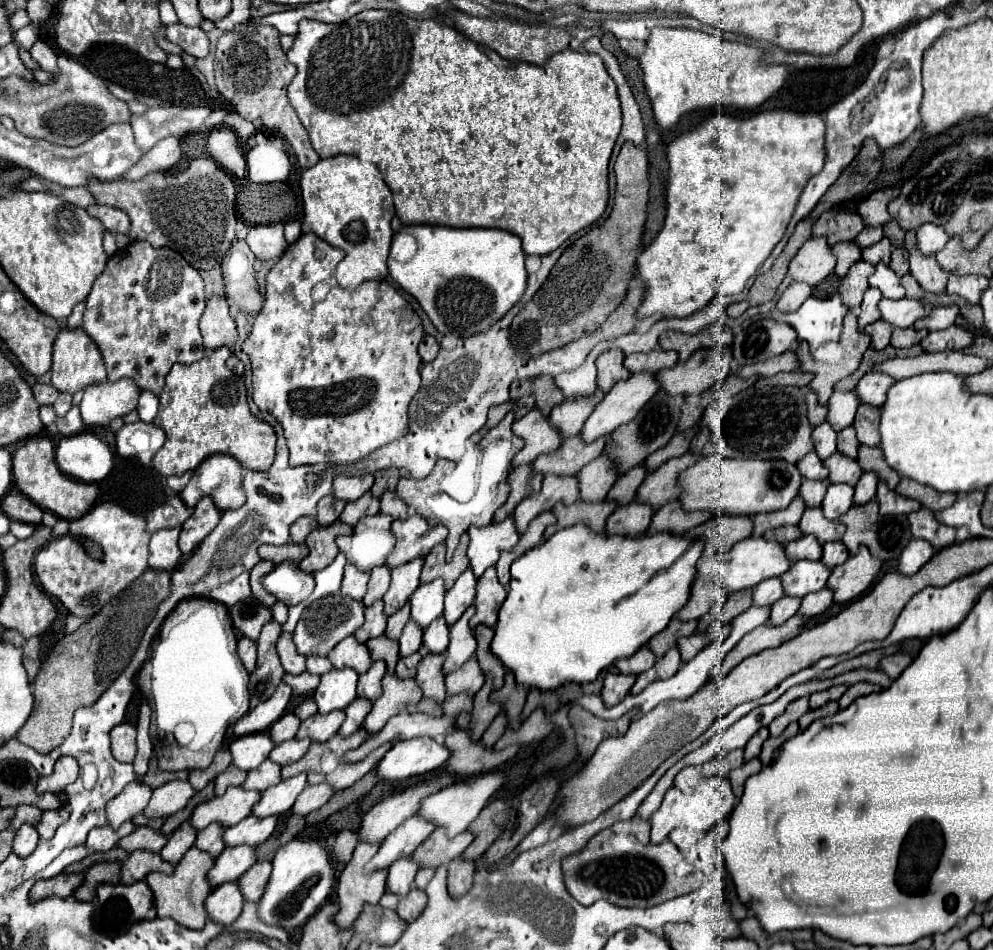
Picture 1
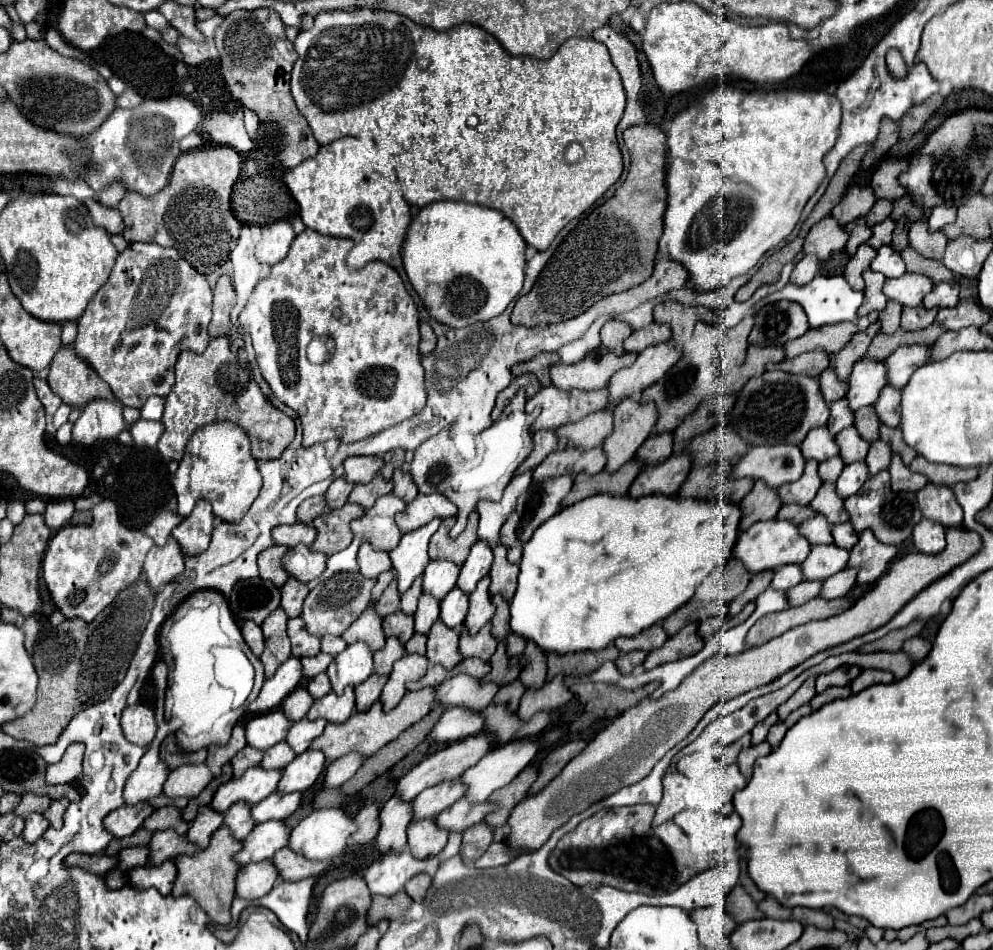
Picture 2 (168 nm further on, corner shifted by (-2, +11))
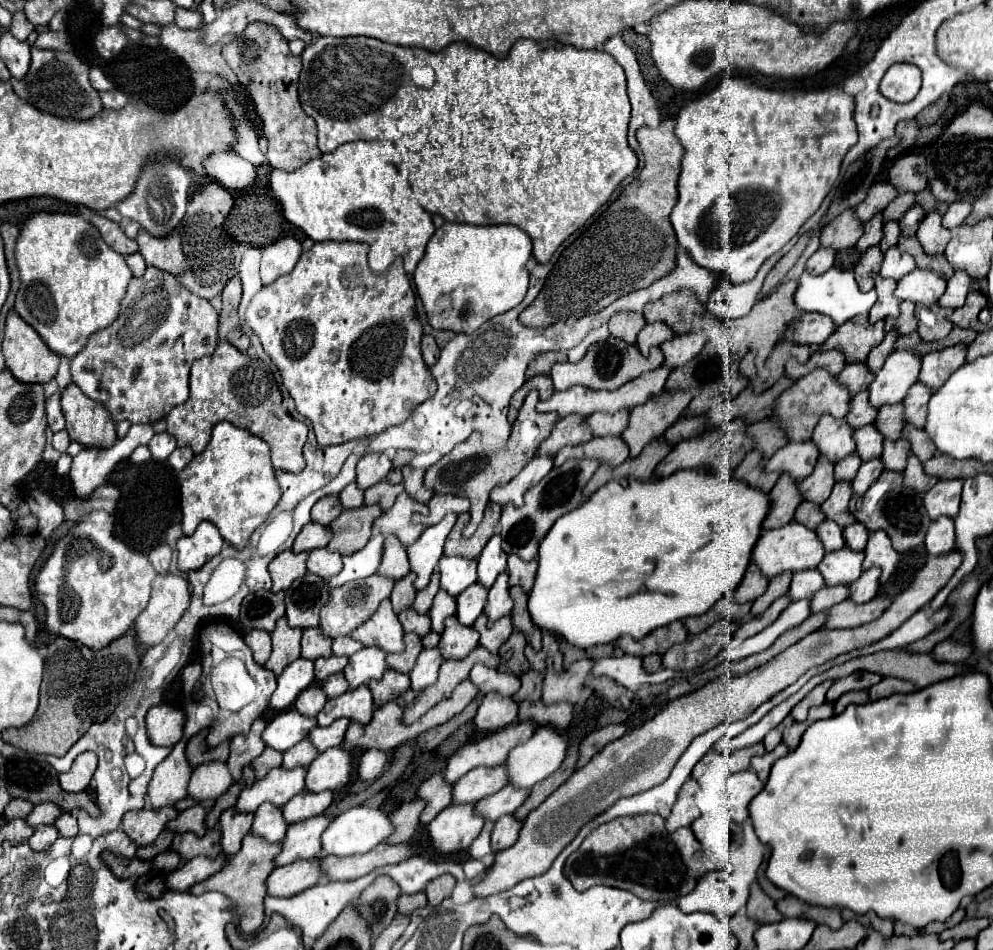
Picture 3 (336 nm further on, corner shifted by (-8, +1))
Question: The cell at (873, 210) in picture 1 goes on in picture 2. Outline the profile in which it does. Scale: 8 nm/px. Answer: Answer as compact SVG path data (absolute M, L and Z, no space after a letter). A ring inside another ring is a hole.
M889 157L889 159L881 161L881 165L877 167L877 171L873 173L873 179L871 179L877 199L895 201L907 193L905 187L899 183L899 173L903 171L903 165L905 165L905 159L893 161L893 157Z

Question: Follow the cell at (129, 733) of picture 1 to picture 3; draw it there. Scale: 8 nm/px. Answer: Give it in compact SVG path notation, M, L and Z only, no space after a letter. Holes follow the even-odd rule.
M169 705L151 707L145 717L147 737L157 747L173 747L181 739L183 719L185 719L183 711L175 707L169 707Z

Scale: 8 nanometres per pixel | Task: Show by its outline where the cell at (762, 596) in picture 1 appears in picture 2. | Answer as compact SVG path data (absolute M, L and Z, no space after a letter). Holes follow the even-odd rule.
M781 565L775 569L771 587L777 591L787 591L795 585L799 585L803 581L803 573L801 573L801 565Z

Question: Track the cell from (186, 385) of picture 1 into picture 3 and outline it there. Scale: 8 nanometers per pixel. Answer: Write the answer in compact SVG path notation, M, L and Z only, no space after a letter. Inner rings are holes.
M221 341L213 355L193 363L189 389L189 399L183 405L171 409L171 413L165 417L167 433L177 439L177 447L191 447L197 455L209 443L211 429L219 421L229 421L267 441L267 445L271 447L271 463L275 469L299 473L305 467L301 449L307 439L307 427L301 421L295 421L281 407L281 393L277 389L275 377L263 361L255 361L247 353L237 351L231 343Z

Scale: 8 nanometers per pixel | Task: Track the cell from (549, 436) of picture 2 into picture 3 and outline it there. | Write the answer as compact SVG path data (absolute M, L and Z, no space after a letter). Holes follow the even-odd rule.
M569 415L567 419L559 419L549 435L547 441L543 441L543 445L539 447L539 455L551 455L555 457L559 453L561 447L573 447L573 445L581 445L587 443L593 435L589 433L587 425L585 425L585 417L579 415Z

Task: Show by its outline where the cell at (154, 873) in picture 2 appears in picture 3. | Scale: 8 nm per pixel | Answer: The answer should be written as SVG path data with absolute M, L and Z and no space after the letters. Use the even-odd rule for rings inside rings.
M221 855L217 859L197 857L197 859L183 863L171 875L167 875L167 889L169 891L187 891L191 885L195 885L195 883L211 877L215 871L219 871L219 867L223 867L225 859L227 859L225 855Z

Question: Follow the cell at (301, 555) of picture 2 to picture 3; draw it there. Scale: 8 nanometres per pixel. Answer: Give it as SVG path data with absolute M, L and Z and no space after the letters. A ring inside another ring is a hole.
M327 549L309 551L309 559L307 559L309 573L319 575L321 579L331 579L333 575L337 575L341 571L341 567L343 567L343 563L341 563L339 553L331 553Z

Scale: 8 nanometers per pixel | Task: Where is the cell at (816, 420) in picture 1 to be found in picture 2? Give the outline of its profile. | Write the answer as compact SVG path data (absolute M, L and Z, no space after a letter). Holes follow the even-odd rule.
M833 367L825 369L825 373L819 375L819 381L821 381L821 389L825 393L825 401L829 401L829 403L833 403L837 399L843 399L845 393L847 393L847 389L849 389L847 381L839 381L837 379Z

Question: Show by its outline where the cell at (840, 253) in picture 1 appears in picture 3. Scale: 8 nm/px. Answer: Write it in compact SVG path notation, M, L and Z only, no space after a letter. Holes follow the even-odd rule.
M875 215L875 217L869 219L867 223L863 223L863 235L861 235L861 239L857 241L859 253L867 251L867 249L873 247L873 245L879 245L881 237L883 237L883 219L881 219L881 215Z

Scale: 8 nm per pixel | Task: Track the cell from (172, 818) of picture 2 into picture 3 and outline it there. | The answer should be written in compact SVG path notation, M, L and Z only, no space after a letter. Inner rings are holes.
M189 807L185 811L181 811L171 823L167 823L167 829L175 831L175 833L195 833L199 837L205 835L205 809L203 807Z

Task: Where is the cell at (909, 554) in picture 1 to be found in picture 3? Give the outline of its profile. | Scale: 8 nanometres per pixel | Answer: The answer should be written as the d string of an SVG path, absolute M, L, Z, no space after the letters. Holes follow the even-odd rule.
M939 517L931 523L927 537L925 537L925 549L931 555L943 555L949 553L955 547L955 527L949 517Z

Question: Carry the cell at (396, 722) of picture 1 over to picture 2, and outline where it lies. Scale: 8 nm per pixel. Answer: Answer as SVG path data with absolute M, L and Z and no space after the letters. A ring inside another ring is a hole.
M459 673L439 685L437 689L437 703L445 707L469 707L469 709L485 709L495 693L499 691L497 683L483 681L471 677L467 673Z

